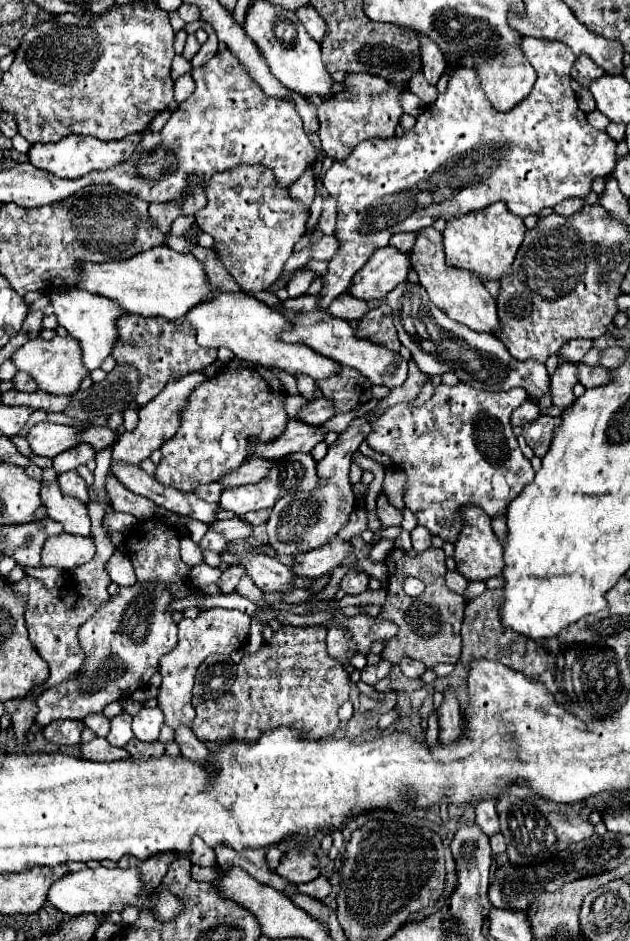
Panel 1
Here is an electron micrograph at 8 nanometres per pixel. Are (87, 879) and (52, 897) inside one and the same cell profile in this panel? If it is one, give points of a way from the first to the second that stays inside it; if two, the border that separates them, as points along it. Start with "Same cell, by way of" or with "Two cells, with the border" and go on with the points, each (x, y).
Same cell, by way of (70, 886)

